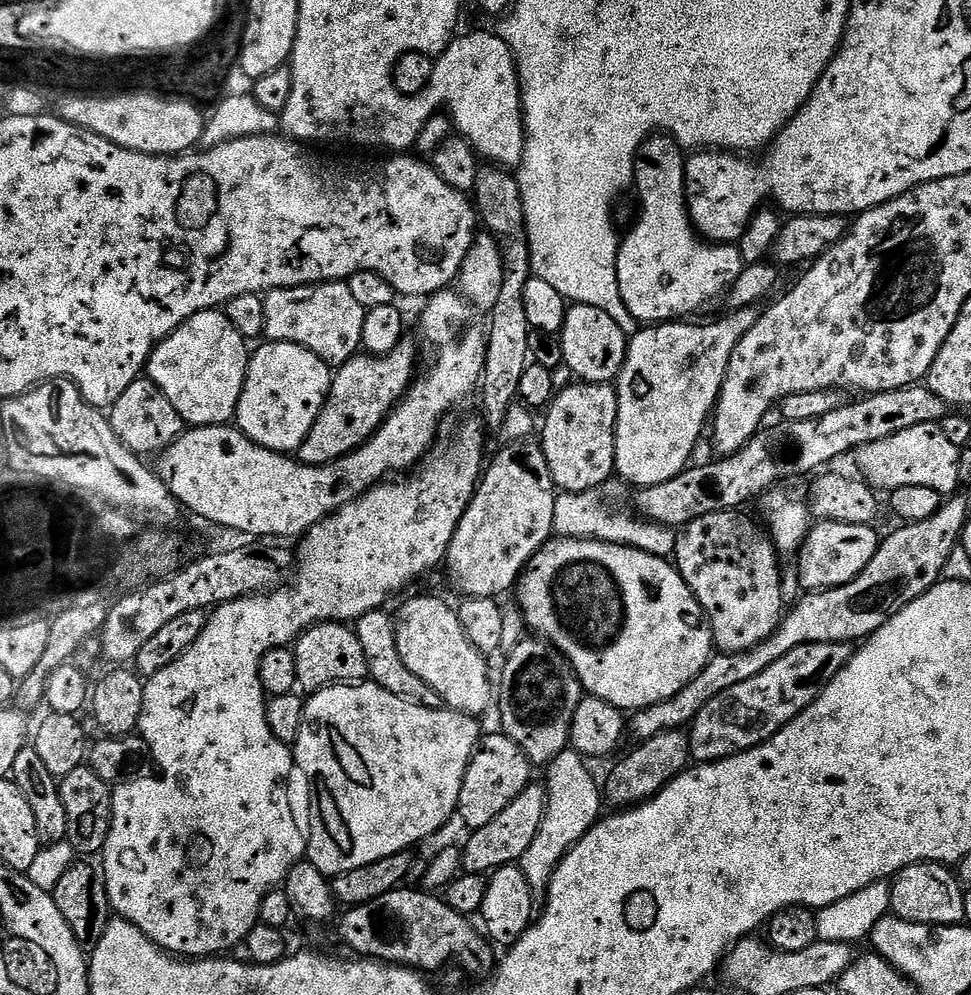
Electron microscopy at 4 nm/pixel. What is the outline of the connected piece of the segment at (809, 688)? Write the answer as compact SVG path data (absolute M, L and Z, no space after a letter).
M803 644L790 650L790 654L778 658L778 662L762 670L762 674L746 678L746 682L738 682L738 686L730 686L730 690L718 694L718 698L709 702L692 721L690 731L687 733L691 759L697 765L712 764L716 760L724 760L727 756L734 756L737 752L745 752L766 743L774 734L778 734L778 730L787 726L799 712L806 710L816 701L822 685L835 678L838 670L848 665L848 659L852 657L853 651L851 644Z

